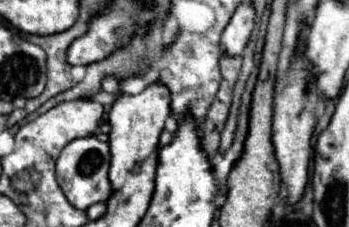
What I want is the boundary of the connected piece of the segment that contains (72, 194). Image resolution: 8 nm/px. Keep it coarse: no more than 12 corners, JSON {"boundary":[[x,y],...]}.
{"boundary":[[74,139],[56,161],[70,205],[108,201],[108,143]]}

